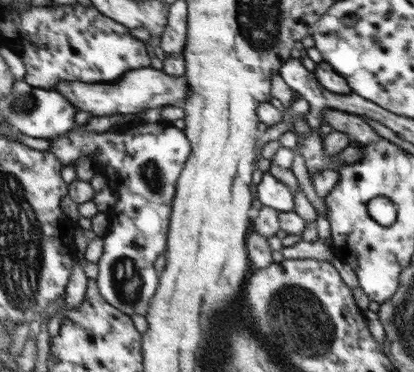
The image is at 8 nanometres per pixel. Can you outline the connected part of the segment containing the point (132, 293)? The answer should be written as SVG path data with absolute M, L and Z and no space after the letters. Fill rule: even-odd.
M154 122L127 127L125 129L110 128L107 131L88 131L82 126L75 126L70 133L53 138L48 150L61 159L62 164L76 164L80 158L89 156L97 166L104 166L106 176L112 182L118 182L118 186L124 189L118 190L120 197L118 203L110 211L111 227L109 234L104 238L105 253L98 262L98 282L101 293L112 306L123 310L126 314L147 315L151 308L152 299L159 289L160 278L154 270L154 262L158 256L166 250L166 242L169 241L169 225L173 213L173 202L176 196L180 171L189 157L191 148L189 140L180 128L166 122ZM126 258L132 258L136 262L136 268L148 268L148 270L126 270Z

